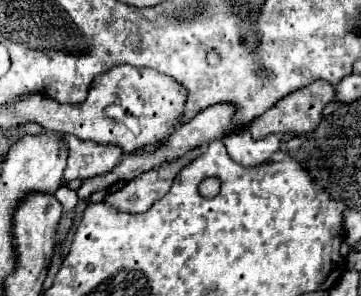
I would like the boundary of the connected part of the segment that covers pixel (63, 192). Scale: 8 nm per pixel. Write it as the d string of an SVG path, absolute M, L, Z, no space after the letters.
M61 186L55 193L56 199L62 204L63 211L72 212L79 199L74 190L68 186Z

